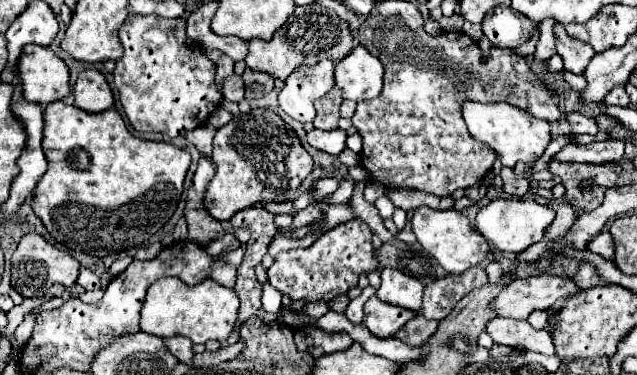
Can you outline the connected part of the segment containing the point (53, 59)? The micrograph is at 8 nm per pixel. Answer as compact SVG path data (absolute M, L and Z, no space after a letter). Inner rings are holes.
M29 44L23 48L17 70L23 82L23 96L29 102L49 104L63 100L71 92L69 68L51 48Z

